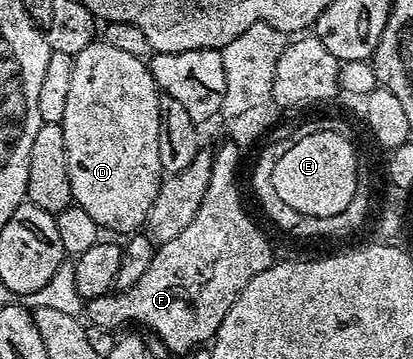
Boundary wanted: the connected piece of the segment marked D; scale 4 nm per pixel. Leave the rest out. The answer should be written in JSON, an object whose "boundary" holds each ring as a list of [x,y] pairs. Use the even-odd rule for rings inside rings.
{"boundary":[[[96,39],[84,51],[74,54],[72,84],[64,111],[62,130],[68,155],[68,183],[72,187],[73,204],[88,212],[103,230],[129,235],[145,226],[148,211],[160,191],[164,176],[160,167],[160,143],[164,140],[158,106],[158,84],[150,74],[149,64],[136,55],[127,55],[117,47]]]}

